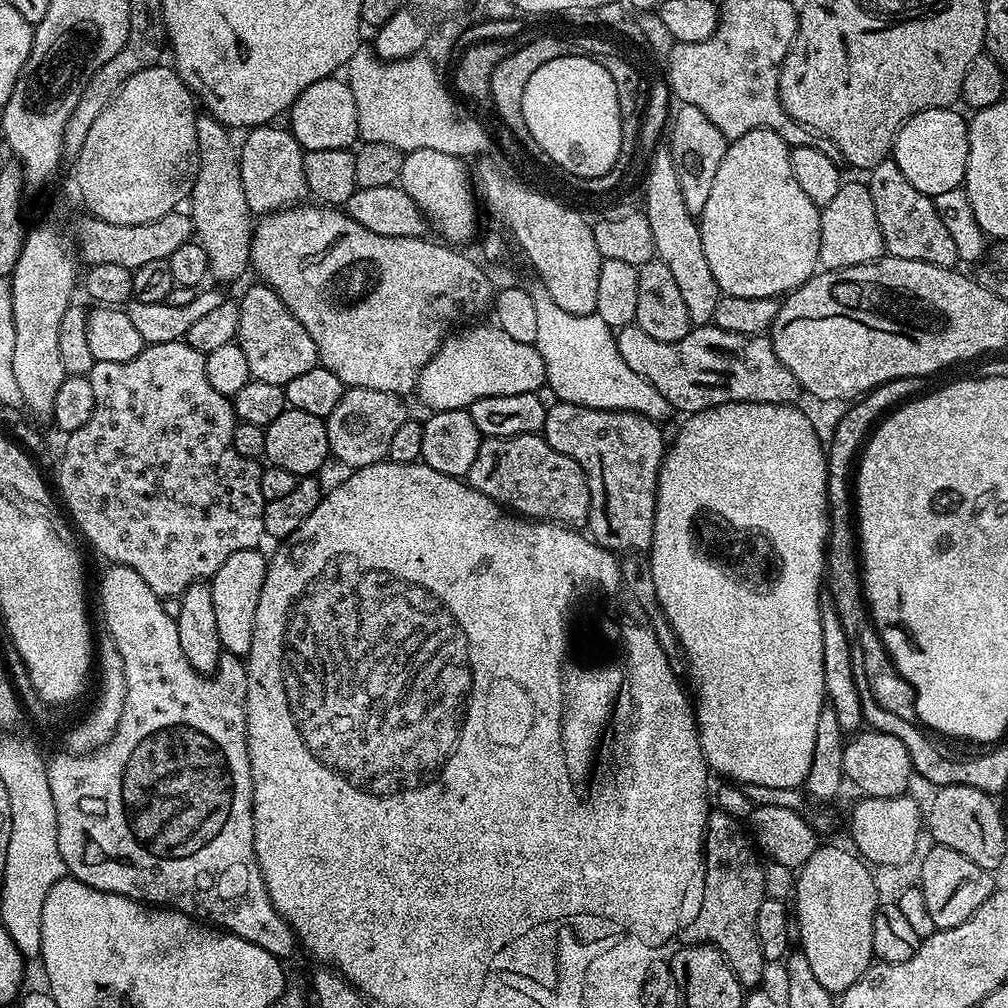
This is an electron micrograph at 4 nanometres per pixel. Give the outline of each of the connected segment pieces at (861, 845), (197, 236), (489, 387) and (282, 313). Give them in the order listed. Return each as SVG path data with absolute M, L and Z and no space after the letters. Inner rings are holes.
M905 794L894 798L863 797L850 814L850 836L855 851L871 865L902 866L914 854L924 824L924 812Z
M202 112L195 120L195 130L198 134L199 164L198 174L195 175L194 186L188 199L188 213L192 217L192 231L195 243L206 250L208 259L209 277L217 285L232 284L245 271L250 268L252 258L252 234L254 231L254 218L246 202L246 194L241 180L241 170L237 151L230 142L229 129L220 124L208 113Z
M476 324L473 328L461 327L453 331L444 337L440 349L433 354L430 362L426 362L416 383L414 396L428 410L467 410L478 398L539 393L540 387L545 387L546 366L535 344L516 342L500 327L489 324Z
M256 282L244 297L239 297L238 303L240 313L235 343L239 344L242 354L246 354L252 379L283 386L306 374L306 370L317 367L314 338L306 334L306 326L302 326L302 322L290 314L273 288Z

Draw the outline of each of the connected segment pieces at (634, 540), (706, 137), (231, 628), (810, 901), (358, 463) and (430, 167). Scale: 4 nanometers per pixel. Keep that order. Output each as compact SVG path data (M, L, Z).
M552 402L547 405L542 435L558 454L574 458L586 474L590 490L590 510L587 531L591 539L610 552L617 554L644 554L652 547L654 538L654 514L656 513L656 491L660 467L664 461L666 440L660 433L661 425L650 417L632 412L616 412L613 409L588 409L586 406Z
M680 104L677 107L670 120L670 130L668 140L672 145L667 145L666 151L672 155L674 162L674 171L678 173L678 187L682 190L682 199L686 202L686 210L690 210L690 214L699 217L700 211L706 206L706 201L710 199L710 190L714 186L714 174L718 174L718 166L722 166L722 158L728 149L729 140L722 134L722 130L718 130L718 126L714 126L714 122L710 122L710 118L706 118L706 114L702 114L702 110L698 110L698 106L690 106L689 104Z
M256 548L238 550L238 554L230 554L222 566L212 575L212 597L214 598L214 619L218 621L218 638L220 647L227 655L247 657L250 650L250 642L254 638L254 610L258 608L258 594L262 594L262 582L266 578L268 560Z
M824 844L799 867L795 877L794 924L795 927L796 924L800 927L798 948L810 962L818 981L833 994L845 992L850 986L854 986L854 982L858 982L858 978L862 978L865 970L871 968L874 963L874 914L878 907L878 899L876 900L876 880L871 871L873 869L855 851L847 852L844 848Z
M348 388L342 394L338 406L326 417L328 451L337 456L348 470L365 468L388 459L390 442L398 426L410 419L410 412L399 396L382 390Z
M416 149L405 155L400 171L399 186L424 213L427 223L432 228L436 227L435 235L448 242L468 240L476 228L478 200L474 195L469 169L467 172L464 164L465 161L459 156L442 154L437 150Z

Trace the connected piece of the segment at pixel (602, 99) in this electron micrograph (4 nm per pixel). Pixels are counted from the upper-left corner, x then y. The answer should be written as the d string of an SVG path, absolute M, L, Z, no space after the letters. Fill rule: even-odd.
M565 54L546 62L546 66L538 66L530 82L526 82L526 94L522 94L522 114L532 135L531 143L537 144L545 152L543 155L562 171L590 179L605 175L614 166L622 145L618 90L615 89L614 78L610 78L599 59L585 54Z

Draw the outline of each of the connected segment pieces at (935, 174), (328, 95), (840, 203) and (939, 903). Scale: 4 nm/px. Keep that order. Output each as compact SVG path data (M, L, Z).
M955 107L935 108L914 114L900 127L892 144L890 156L898 162L898 170L902 170L922 194L933 198L964 183L968 161L968 120L956 111Z
M329 78L314 82L314 86L306 86L306 90L302 90L300 97L292 103L291 116L290 131L304 152L351 149L357 143L358 111L351 87L343 79Z
M841 183L838 194L829 204L820 208L820 264L825 269L849 268L859 264L872 264L885 255L882 230L878 230L878 218L874 215L874 198L870 198L867 183Z
M933 845L922 860L918 886L923 890L930 918L938 930L952 929L961 925L976 912L982 902L989 899L996 890L991 871L978 866L965 855L949 847Z

